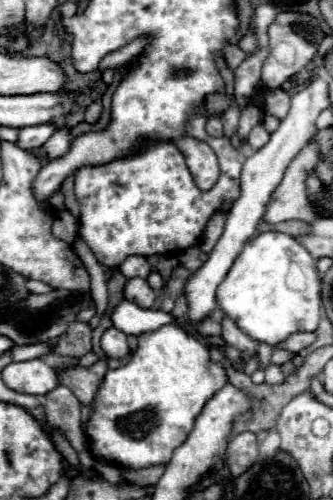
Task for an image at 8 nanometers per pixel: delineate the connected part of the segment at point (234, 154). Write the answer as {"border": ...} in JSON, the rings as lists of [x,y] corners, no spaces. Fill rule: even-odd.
{"border":[[[196,115],[186,131],[188,135],[206,141],[220,163],[220,179],[210,191],[200,191],[196,183],[192,181],[192,175],[186,167],[184,155],[178,151],[176,145],[172,143],[154,143],[148,145],[142,153],[138,155],[128,155],[122,159],[116,159],[106,165],[96,165],[96,167],[82,167],[76,173],[74,179],[74,191],[78,197],[80,205],[80,227],[78,235],[88,243],[96,259],[106,265],[106,267],[118,267],[128,255],[178,255],[186,251],[188,247],[196,245],[200,241],[200,235],[208,223],[208,219],[214,215],[218,209],[230,209],[234,199],[238,199],[238,179],[242,171],[242,163],[246,161],[246,155],[242,149],[234,149],[230,139],[226,137],[210,137],[206,135],[206,115]]]}

